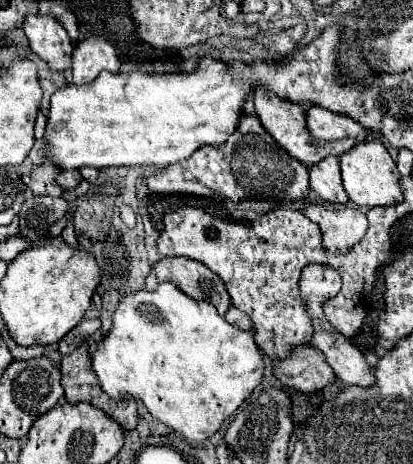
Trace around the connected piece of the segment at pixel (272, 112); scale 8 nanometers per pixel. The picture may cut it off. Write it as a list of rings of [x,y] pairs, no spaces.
[[[263,87],[255,89],[255,113],[257,113],[261,125],[275,137],[275,141],[279,141],[279,145],[283,149],[287,149],[287,153],[293,153],[293,157],[299,159],[307,167],[319,163],[323,157],[347,153],[349,149],[353,149],[353,145],[357,145],[357,139],[345,137],[345,139],[337,139],[337,141],[317,141],[317,147],[315,147],[315,141],[309,137],[309,133],[305,129],[305,111],[301,109],[301,105],[291,103],[289,99],[283,99]]]

